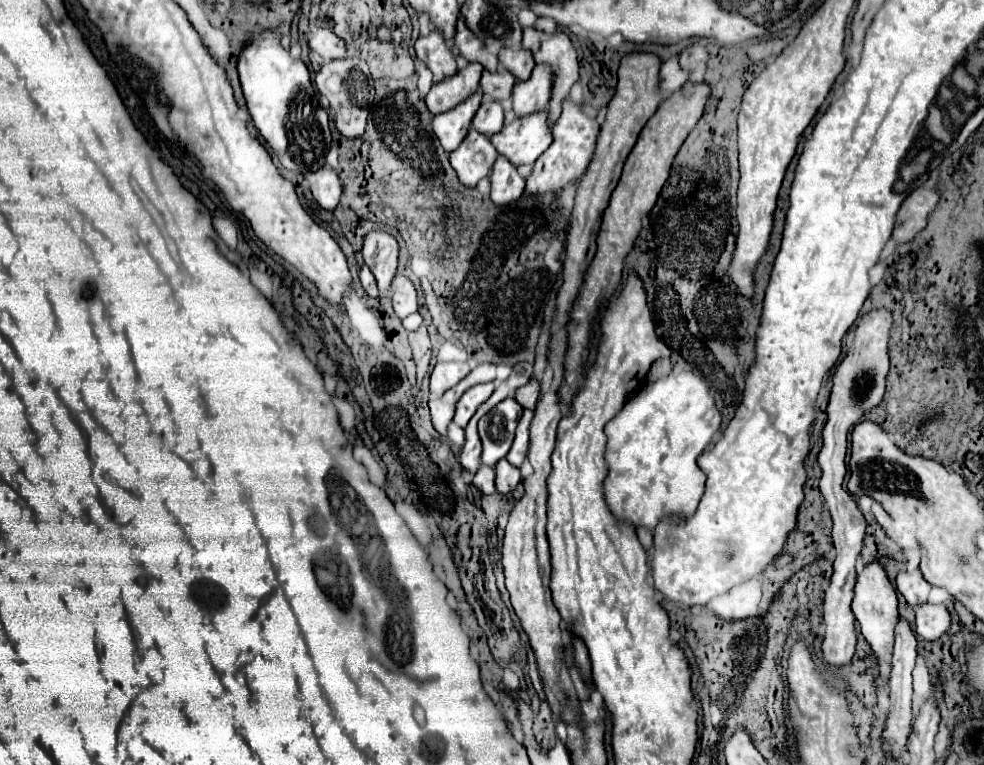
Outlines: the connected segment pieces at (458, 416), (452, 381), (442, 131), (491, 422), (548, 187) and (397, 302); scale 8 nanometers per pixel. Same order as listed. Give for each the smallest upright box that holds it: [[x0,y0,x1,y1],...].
[[452,383,494,427],[430,361,470,395],[434,89,484,153],[478,397,520,467],[526,97,598,195],[390,275,418,319]]

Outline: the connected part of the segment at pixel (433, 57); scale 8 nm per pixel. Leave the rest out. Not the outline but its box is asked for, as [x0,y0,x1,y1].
[414,31,456,83]

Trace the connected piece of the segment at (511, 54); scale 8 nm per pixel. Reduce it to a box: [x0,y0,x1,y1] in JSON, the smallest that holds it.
[498,47,534,79]

